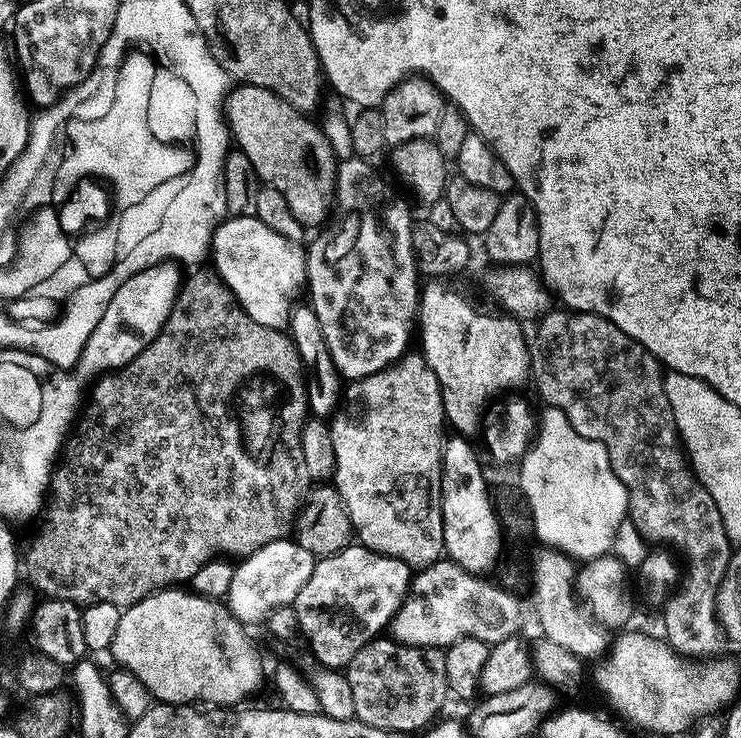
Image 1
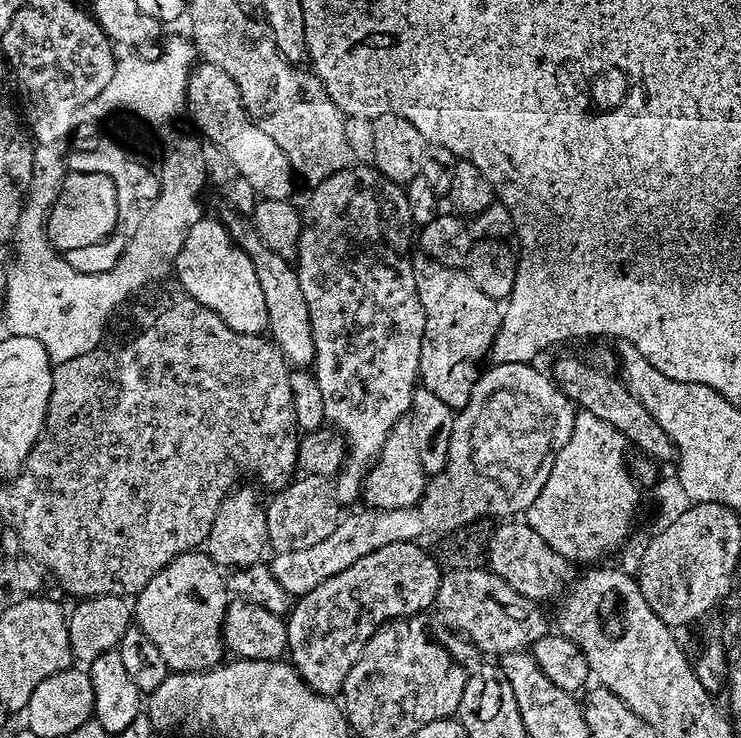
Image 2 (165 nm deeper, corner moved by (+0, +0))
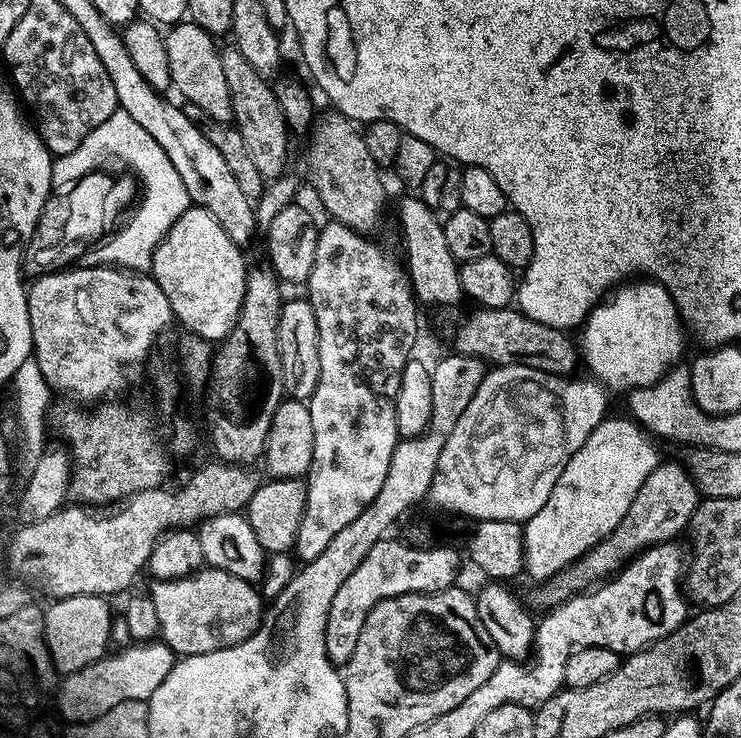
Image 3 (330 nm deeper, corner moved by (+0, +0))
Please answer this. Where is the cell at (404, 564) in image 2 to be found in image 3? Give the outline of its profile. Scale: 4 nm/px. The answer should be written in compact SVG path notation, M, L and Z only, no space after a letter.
M392 539L380 540L370 549L354 574L350 574L350 578L338 586L338 594L334 594L334 602L330 602L330 614L326 618L326 650L337 666L347 664L350 654L354 654L358 634L362 634L362 626L378 602L407 592L441 592L443 588L453 587L457 583L460 556L452 546L412 548L403 539Z

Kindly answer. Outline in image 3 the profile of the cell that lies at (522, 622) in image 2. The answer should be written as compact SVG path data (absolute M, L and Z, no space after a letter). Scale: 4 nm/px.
M683 463L657 464L650 478L642 482L642 490L634 494L634 502L630 502L630 510L626 510L622 522L618 522L615 530L606 539L599 540L580 559L573 561L567 568L561 569L555 576L536 586L532 592L533 598L540 604L548 604L544 606L555 606L563 604L565 600L577 594L587 593L593 586L599 585L601 581L617 573L626 561L639 556L644 549L675 541L677 539L675 536L679 532L681 535L690 524L697 503L696 487L688 477L688 471Z

